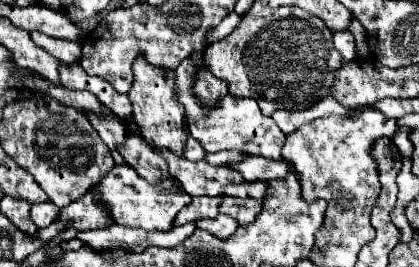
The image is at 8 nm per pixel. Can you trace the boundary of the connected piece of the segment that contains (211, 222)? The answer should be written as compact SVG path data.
M220 213L214 219L200 219L200 221L196 221L196 227L204 229L204 231L208 231L208 233L220 237L220 239L228 239L228 235L232 235L232 231L234 231L234 219Z

